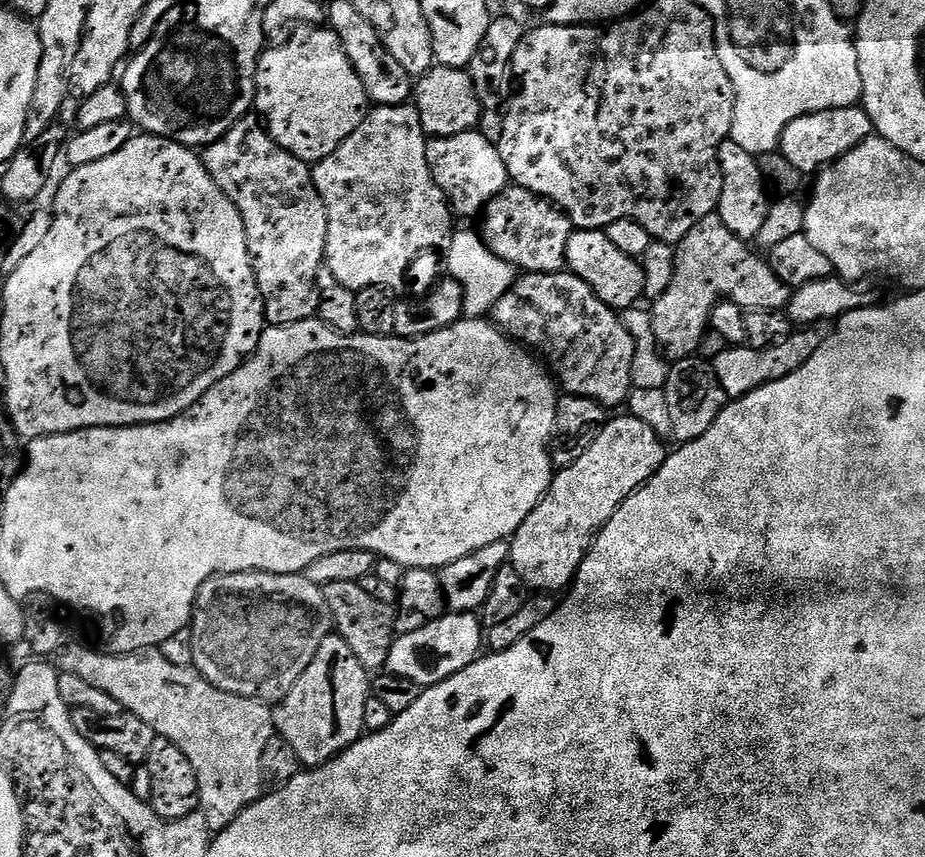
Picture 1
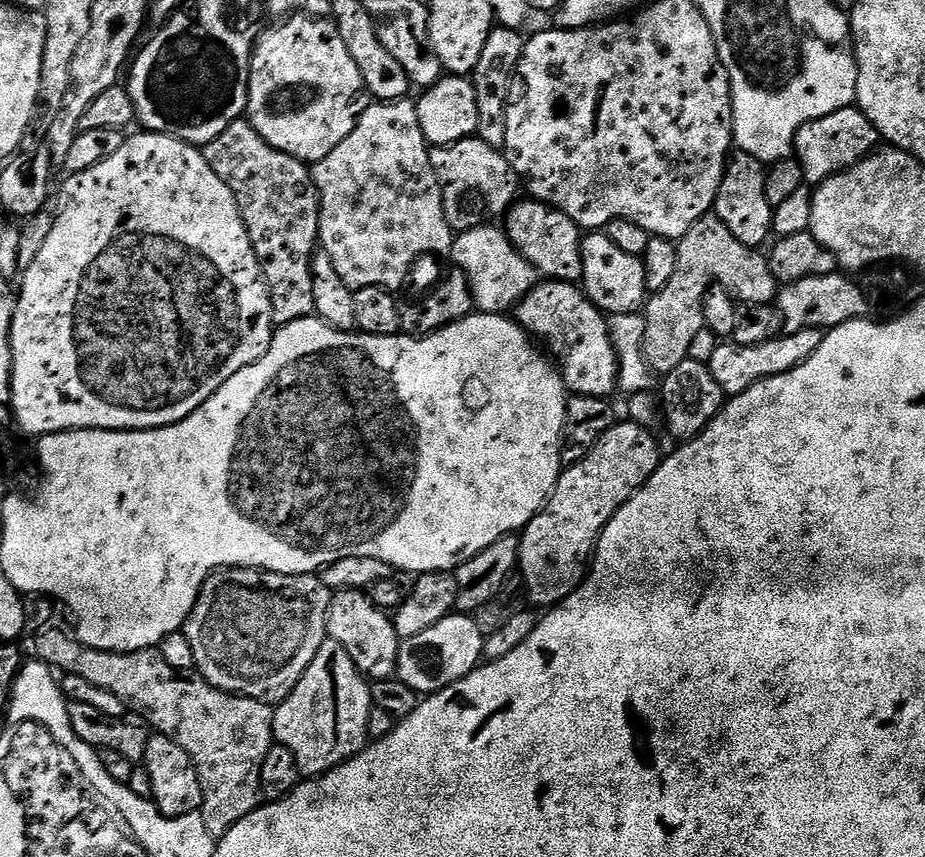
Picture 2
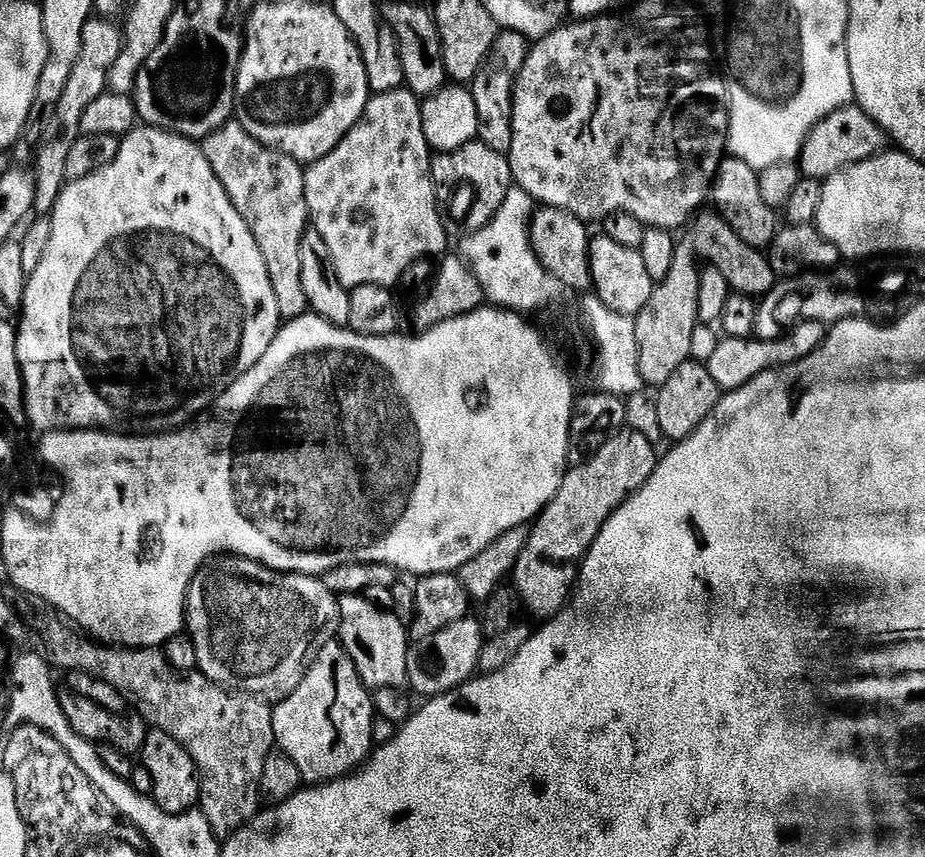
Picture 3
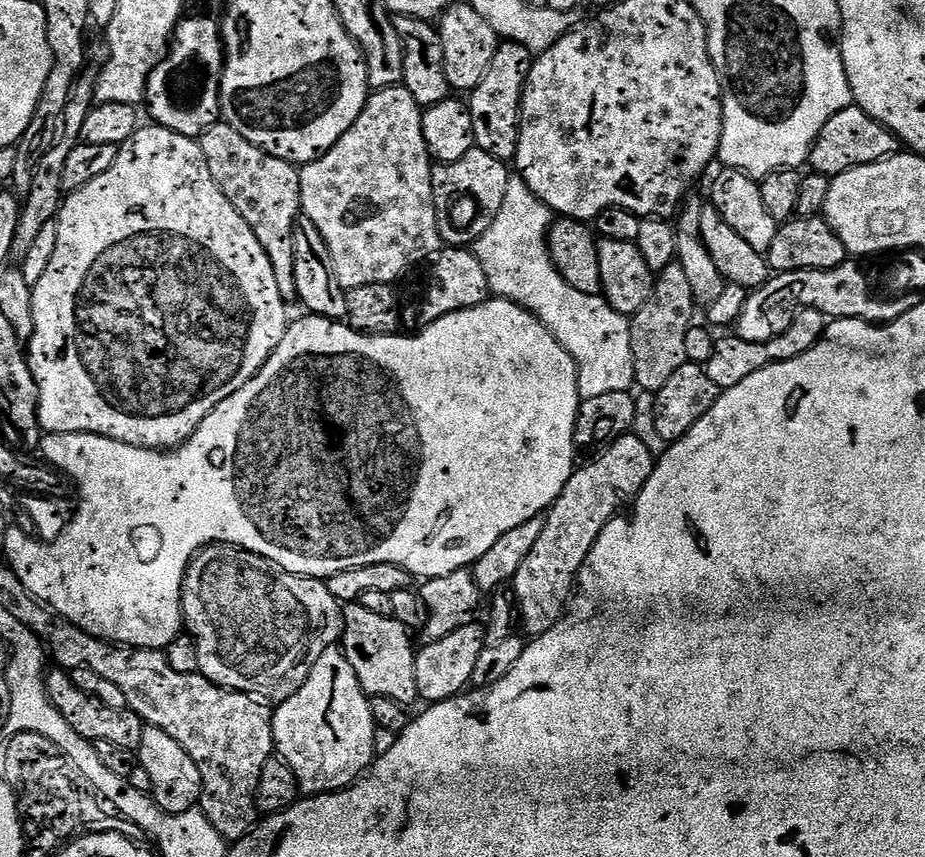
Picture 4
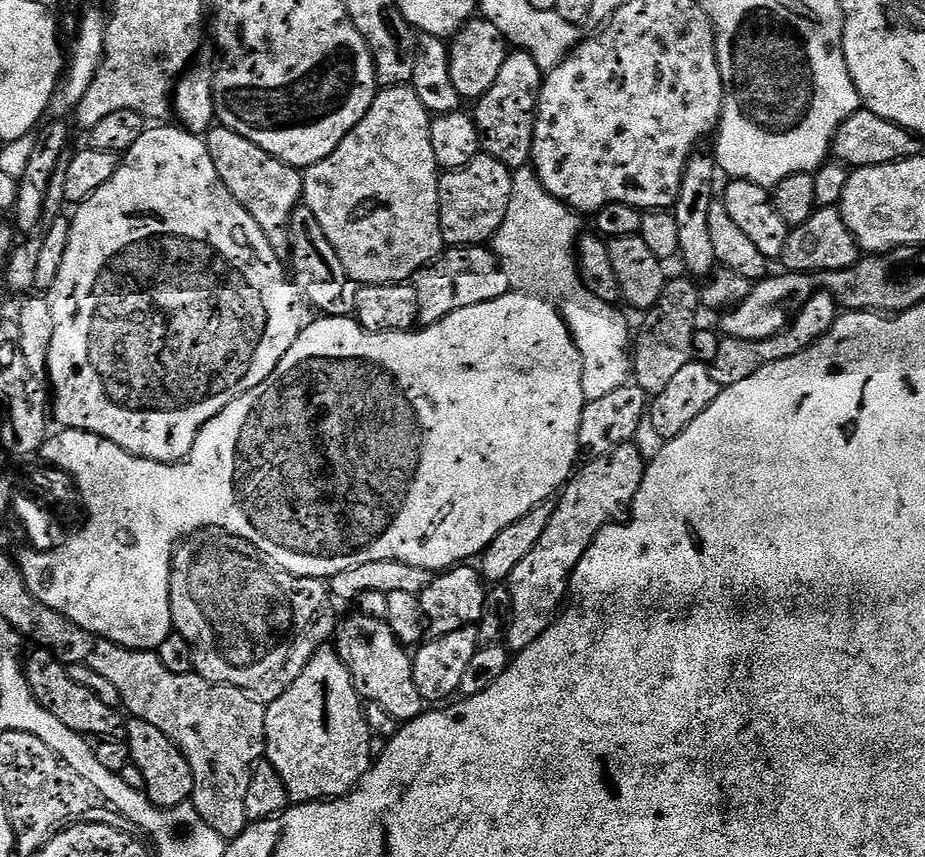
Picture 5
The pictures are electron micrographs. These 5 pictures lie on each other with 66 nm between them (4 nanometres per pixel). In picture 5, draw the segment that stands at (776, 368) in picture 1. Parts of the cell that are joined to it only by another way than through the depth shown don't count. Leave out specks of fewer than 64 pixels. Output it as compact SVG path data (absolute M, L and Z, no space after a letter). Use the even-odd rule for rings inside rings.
M817 290L797 312L795 320L777 336L771 336L765 340L721 339L717 357L710 363L714 382L718 382L721 389L729 388L738 382L743 382L745 378L750 378L750 374L758 374L762 366L770 366L782 358L790 358L806 350L811 344L817 344L832 329L836 324L837 315L838 305L833 296L829 292Z

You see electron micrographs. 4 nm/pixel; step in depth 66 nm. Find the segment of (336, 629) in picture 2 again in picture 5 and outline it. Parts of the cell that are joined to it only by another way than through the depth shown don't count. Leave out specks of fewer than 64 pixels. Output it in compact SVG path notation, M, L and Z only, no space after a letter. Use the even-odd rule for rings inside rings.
M353 615L339 621L338 640L340 636L339 647L357 685L371 703L379 704L395 720L416 720L425 711L426 701L414 678L413 653L396 637L387 620Z

